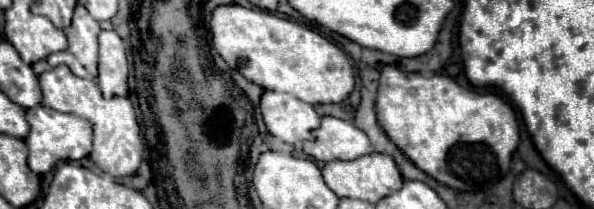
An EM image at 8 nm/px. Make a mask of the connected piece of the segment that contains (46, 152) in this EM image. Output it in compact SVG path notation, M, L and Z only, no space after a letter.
M35 106L35 108L27 110L27 122L31 124L31 132L25 138L25 144L29 148L29 168L35 174L49 172L57 162L81 160L81 158L89 156L93 126L87 120L51 110L47 106Z

